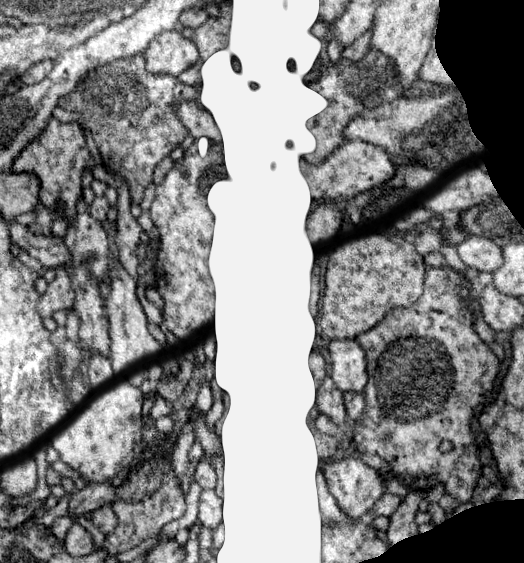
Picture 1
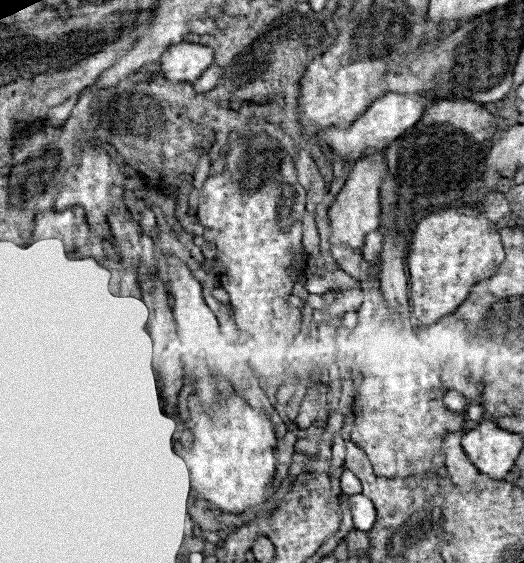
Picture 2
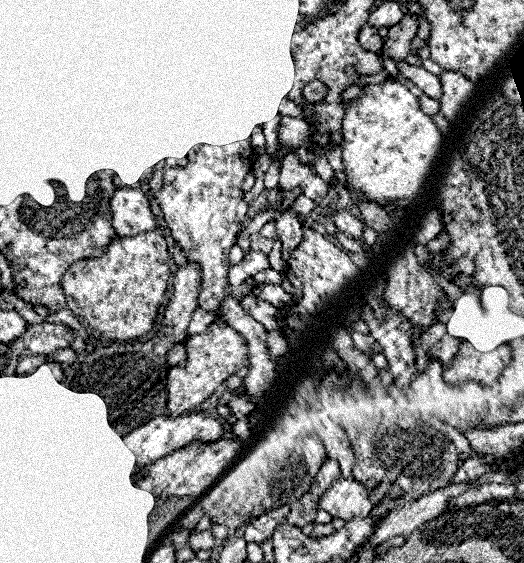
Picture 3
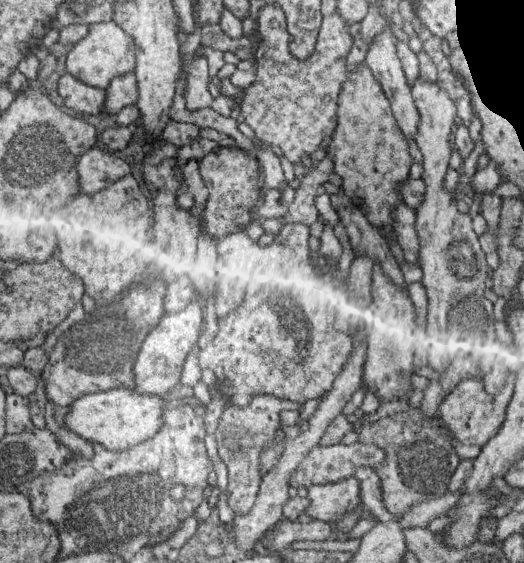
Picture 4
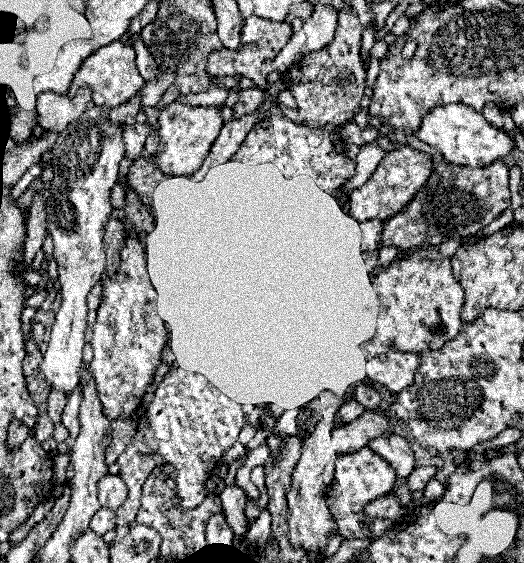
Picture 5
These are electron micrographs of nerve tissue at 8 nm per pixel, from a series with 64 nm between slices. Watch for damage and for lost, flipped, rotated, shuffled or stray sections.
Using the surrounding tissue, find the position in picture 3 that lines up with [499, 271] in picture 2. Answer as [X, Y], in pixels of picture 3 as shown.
[71, 266]

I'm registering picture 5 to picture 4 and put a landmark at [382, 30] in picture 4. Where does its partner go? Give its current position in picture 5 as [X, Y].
[88, 460]

